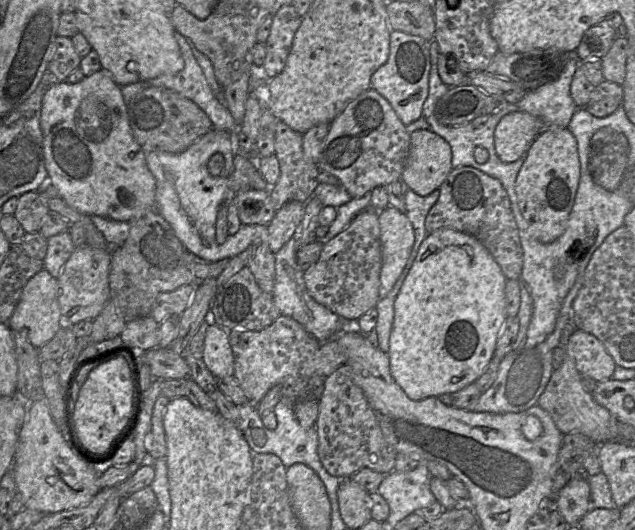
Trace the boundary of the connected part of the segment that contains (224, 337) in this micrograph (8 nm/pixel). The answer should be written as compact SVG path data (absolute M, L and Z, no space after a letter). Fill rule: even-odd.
M211 321L206 329L202 360L216 379L234 375L233 353L228 332Z

